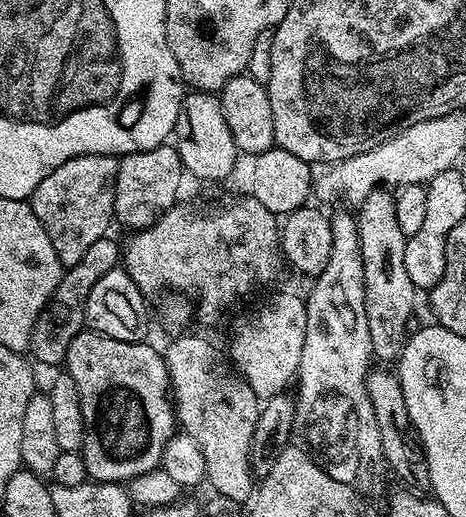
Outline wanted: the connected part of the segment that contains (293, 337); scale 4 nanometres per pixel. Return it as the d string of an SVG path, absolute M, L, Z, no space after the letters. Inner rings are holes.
M283 293L257 309L239 316L231 329L230 360L236 372L249 383L260 399L284 392L299 370L301 350L308 323L306 300L300 295Z

